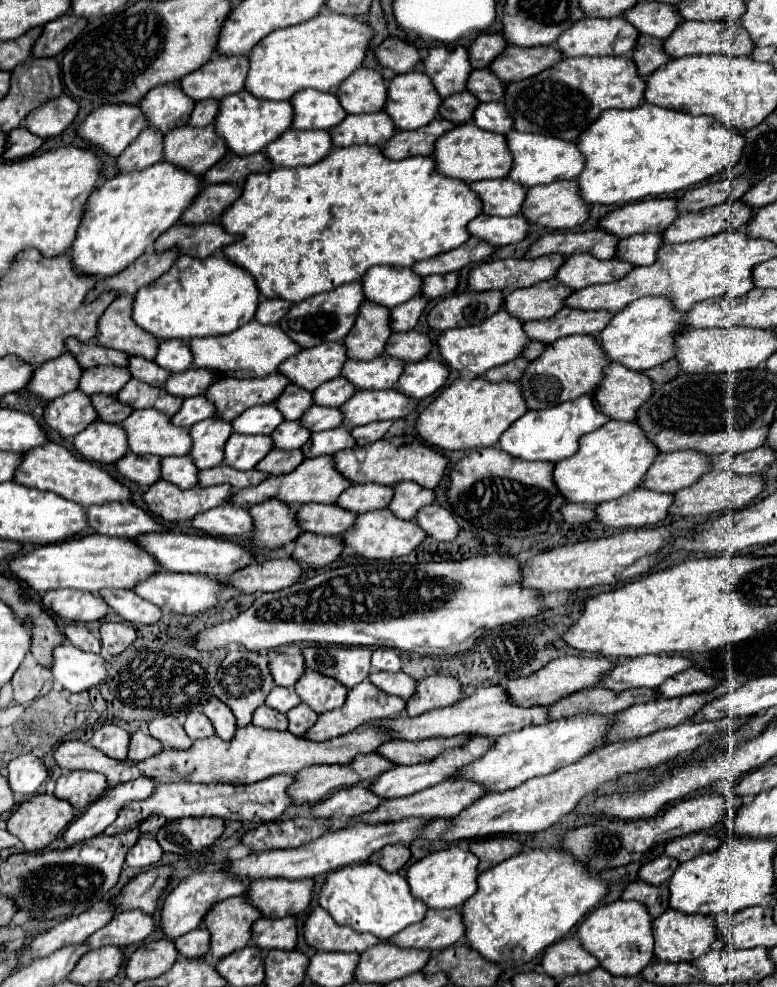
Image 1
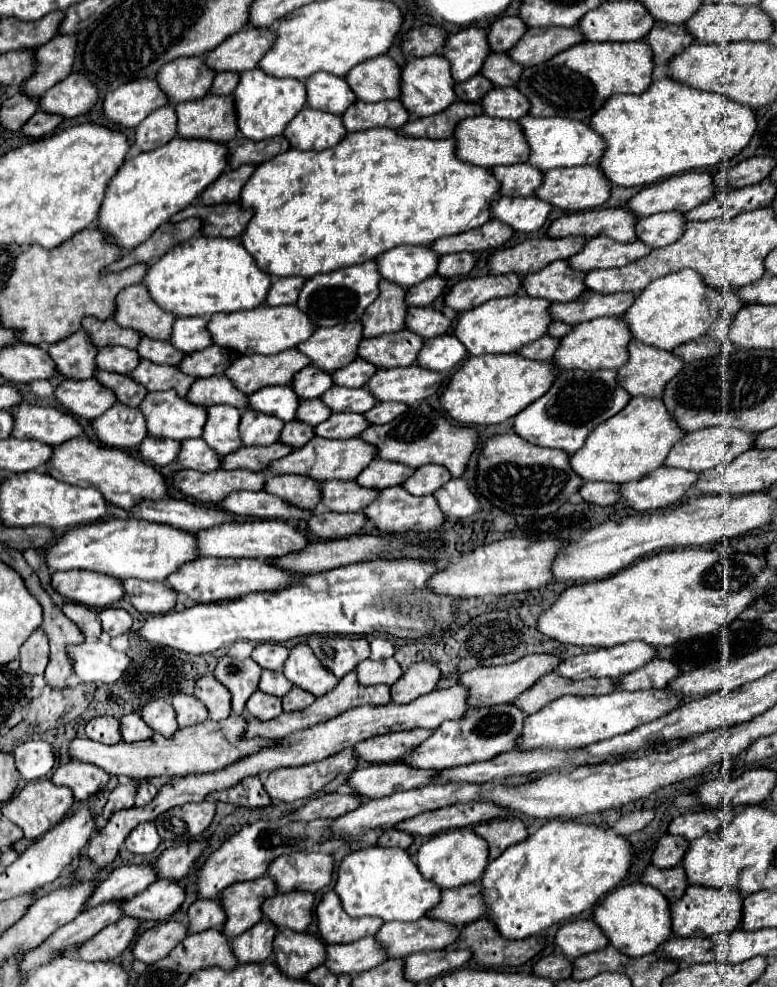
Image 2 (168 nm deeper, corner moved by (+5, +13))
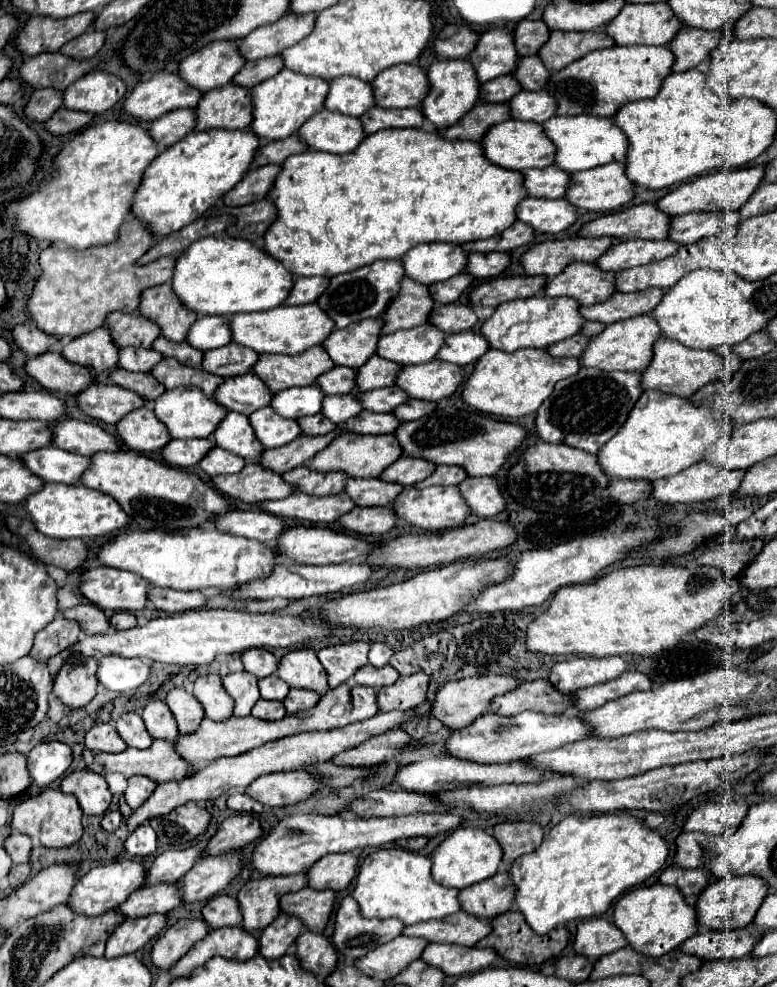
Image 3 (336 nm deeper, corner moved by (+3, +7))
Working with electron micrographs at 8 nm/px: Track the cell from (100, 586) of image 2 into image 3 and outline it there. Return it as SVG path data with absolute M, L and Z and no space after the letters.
M112 567L86 569L80 579L80 593L104 611L136 611L146 603L148 581L140 575Z

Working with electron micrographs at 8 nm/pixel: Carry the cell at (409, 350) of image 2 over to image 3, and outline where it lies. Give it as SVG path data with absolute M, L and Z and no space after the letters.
M424 323L408 331L382 335L376 347L376 355L394 361L402 367L418 365L432 361L440 349L440 343L444 343L444 333L440 333L434 325Z

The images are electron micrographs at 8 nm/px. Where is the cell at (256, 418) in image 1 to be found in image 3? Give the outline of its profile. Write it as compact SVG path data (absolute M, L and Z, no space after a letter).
M292 387L272 395L270 407L288 419L300 419L306 415L316 415L320 411L320 401L324 399L318 387Z

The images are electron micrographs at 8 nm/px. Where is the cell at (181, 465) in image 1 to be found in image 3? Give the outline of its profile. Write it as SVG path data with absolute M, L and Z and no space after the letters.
M212 447L212 451L206 453L204 461L200 461L200 469L206 471L208 475L228 475L228 473L236 473L244 467L244 459L242 457L236 457L234 453L230 451L224 451L220 447Z

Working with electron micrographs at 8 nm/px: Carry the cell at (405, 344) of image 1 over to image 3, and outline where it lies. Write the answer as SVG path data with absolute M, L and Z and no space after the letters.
M456 303L434 305L434 309L428 317L428 323L444 333L468 331L476 321L478 319L476 319L470 305L456 305Z

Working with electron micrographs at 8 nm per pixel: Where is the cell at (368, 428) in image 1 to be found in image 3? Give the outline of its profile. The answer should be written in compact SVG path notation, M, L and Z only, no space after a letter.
M406 401L402 405L398 405L392 415L400 421L400 423L406 423L406 421L414 421L414 419L420 419L428 413L432 413L432 409L436 407L436 403L430 403L430 401Z

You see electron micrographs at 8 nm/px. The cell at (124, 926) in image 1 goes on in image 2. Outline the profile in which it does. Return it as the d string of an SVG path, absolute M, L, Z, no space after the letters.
M160 879L134 899L124 901L124 915L142 921L168 919L186 899L186 887L174 879Z

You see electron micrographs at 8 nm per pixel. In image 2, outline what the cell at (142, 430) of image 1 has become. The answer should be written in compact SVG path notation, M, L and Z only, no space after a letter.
M174 389L148 393L140 403L150 436L166 439L198 438L206 421L206 407L190 403Z

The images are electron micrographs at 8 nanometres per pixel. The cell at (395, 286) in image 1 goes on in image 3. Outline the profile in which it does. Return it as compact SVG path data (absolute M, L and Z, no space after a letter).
M416 245L400 261L404 275L422 283L432 285L452 275L458 275L466 267L466 253L460 245Z

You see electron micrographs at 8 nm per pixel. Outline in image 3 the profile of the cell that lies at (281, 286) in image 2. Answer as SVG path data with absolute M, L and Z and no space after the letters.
M300 277L296 279L286 305L304 305L304 303L314 303L316 297L328 287L328 277Z

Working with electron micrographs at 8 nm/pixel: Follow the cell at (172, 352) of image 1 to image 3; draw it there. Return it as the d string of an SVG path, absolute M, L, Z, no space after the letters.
M200 317L190 327L186 335L186 343L194 349L210 351L216 347L224 347L230 343L230 325L228 317Z

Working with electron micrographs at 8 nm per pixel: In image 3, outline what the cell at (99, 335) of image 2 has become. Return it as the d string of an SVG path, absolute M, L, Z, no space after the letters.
M110 313L104 325L110 329L112 341L116 343L118 349L124 349L124 347L150 349L152 341L160 335L158 327L140 315Z

